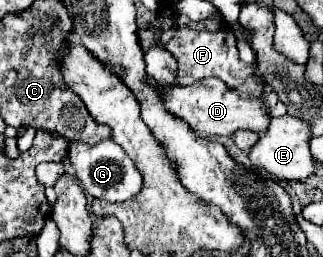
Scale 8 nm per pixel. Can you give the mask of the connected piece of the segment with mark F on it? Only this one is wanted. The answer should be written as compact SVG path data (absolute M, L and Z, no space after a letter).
M179 27L177 33L171 37L171 41L165 45L165 49L177 59L179 69L175 81L179 85L193 85L203 77L217 77L221 79L229 88L233 89L245 83L249 77L253 77L255 69L245 65L239 59L235 35L229 29L219 29L219 31L207 31L207 29L189 29L189 27Z

